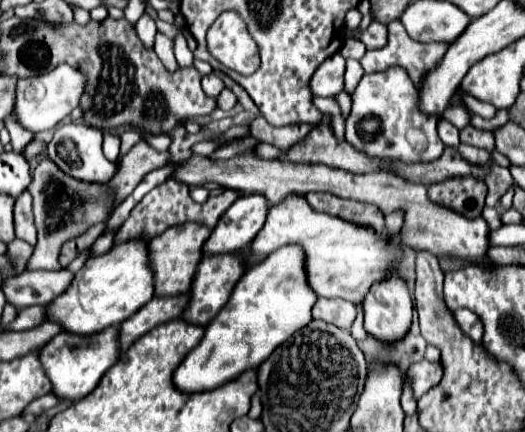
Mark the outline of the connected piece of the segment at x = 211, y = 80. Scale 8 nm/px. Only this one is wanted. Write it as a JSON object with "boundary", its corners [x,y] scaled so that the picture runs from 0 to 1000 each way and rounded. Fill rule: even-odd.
{"boundary":[[[410,171],[387,176],[387,208],[390,208],[402,227],[413,227],[413,222],[421,218],[425,204],[429,204],[429,194],[425,194]]]}

